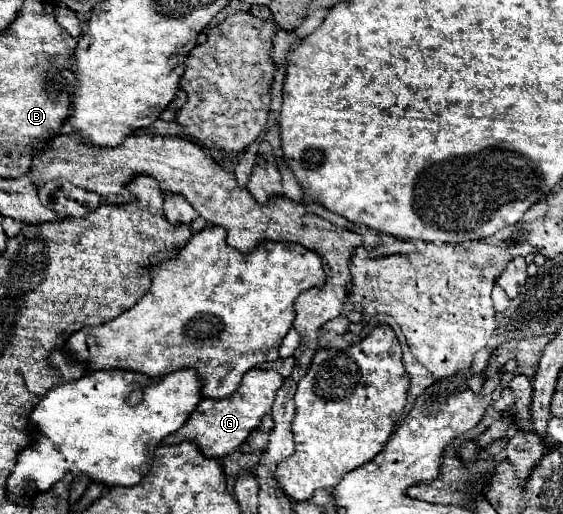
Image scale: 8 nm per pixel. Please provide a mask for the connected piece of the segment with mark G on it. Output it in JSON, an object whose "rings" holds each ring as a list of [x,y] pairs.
{"rings":[[[258,367],[250,369],[246,377],[242,377],[236,395],[220,401],[202,399],[196,411],[192,411],[192,415],[188,417],[188,421],[176,433],[170,433],[164,439],[164,443],[178,445],[182,441],[194,441],[204,453],[204,457],[212,457],[212,459],[222,459],[224,455],[234,453],[242,445],[242,441],[246,441],[248,435],[262,423],[262,417],[270,415],[276,391],[282,387],[282,383],[284,379],[276,371],[266,371]]]}

